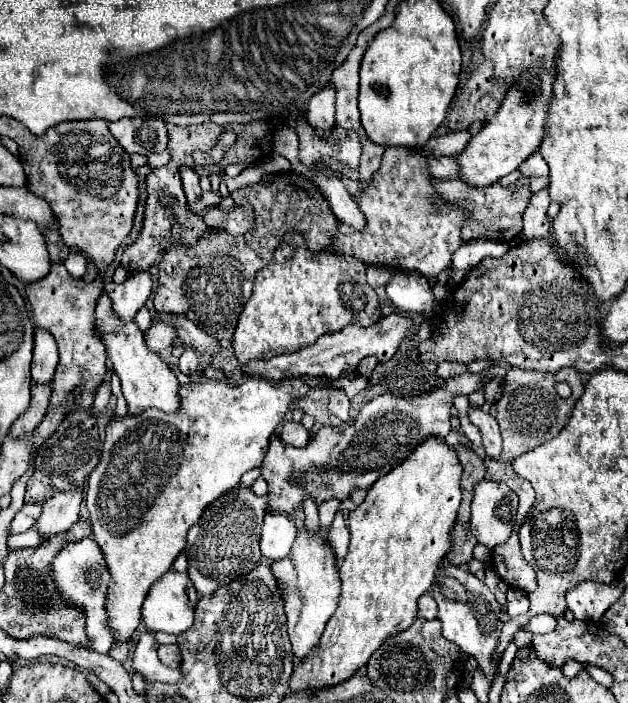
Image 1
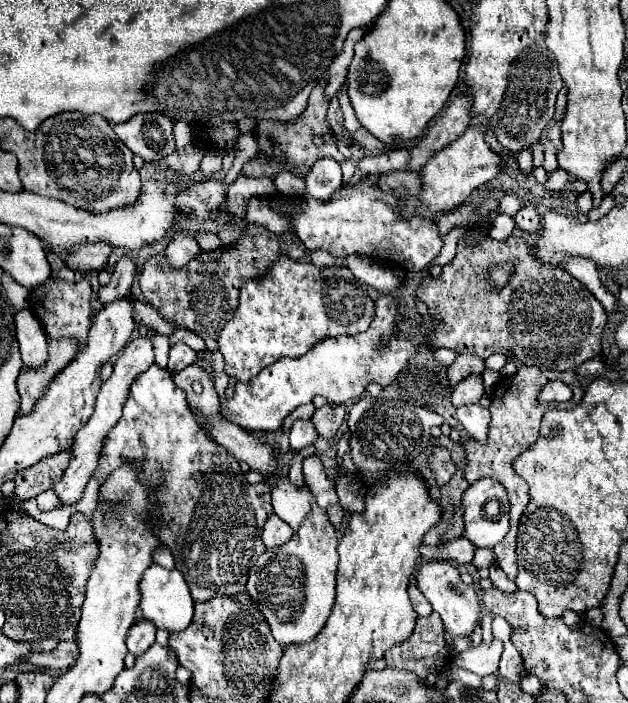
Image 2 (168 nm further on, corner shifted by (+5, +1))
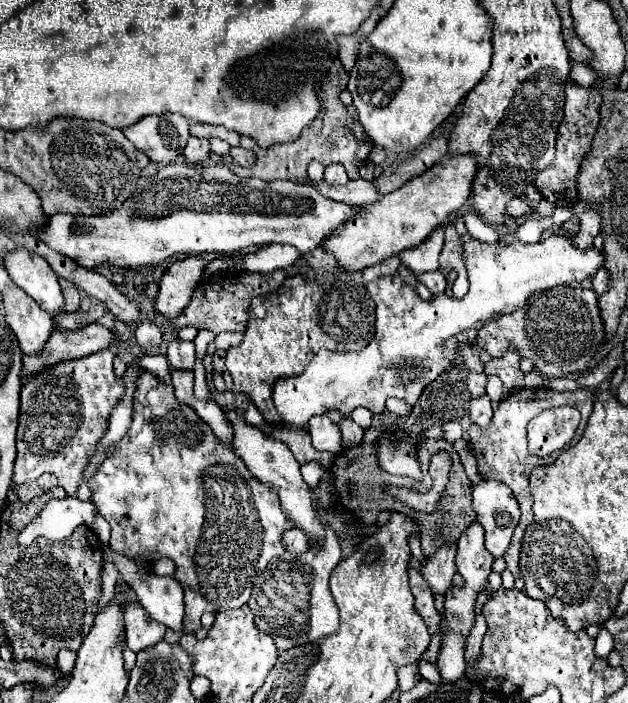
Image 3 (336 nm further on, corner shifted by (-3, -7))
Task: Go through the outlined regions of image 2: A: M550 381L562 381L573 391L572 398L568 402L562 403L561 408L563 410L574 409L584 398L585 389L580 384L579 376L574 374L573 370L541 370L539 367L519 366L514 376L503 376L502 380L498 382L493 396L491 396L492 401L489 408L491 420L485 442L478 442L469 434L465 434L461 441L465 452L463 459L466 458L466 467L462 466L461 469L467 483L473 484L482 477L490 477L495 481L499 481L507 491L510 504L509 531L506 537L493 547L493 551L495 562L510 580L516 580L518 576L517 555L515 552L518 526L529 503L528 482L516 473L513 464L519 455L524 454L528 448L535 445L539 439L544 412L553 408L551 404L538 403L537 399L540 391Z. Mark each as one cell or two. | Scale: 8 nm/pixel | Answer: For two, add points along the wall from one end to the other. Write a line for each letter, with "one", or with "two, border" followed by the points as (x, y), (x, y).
A: one

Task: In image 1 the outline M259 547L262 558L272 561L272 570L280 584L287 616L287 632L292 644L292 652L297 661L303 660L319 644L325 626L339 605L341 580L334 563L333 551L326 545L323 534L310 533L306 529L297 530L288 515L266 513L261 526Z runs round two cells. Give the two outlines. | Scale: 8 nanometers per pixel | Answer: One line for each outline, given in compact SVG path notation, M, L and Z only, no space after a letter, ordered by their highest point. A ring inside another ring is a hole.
M266 513L261 526L259 547L262 558L284 560L297 539L298 530L288 515Z
M303 528L298 530L297 539L289 556L284 560L272 561L272 570L280 584L281 596L284 600L287 632L291 640L292 652L297 661L300 661L305 659L309 652L319 644L328 620L331 619L339 605L341 580L336 563L334 563L334 554L326 545L323 534L314 535Z

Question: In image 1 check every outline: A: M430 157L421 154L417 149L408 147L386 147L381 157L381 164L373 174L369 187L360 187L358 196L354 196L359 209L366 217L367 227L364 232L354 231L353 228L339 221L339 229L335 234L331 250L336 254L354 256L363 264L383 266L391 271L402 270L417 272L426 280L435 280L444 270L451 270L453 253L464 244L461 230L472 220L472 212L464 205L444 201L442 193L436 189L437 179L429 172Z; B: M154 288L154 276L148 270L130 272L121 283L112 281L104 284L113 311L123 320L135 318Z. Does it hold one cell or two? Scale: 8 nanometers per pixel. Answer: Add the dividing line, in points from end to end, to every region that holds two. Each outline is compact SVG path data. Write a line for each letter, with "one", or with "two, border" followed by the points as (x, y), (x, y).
A: one
B: one

